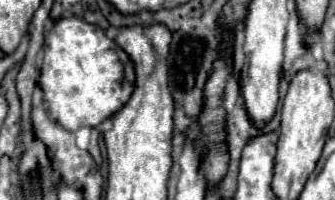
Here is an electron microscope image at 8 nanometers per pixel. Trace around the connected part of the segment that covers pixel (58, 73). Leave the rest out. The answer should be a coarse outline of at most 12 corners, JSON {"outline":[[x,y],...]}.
{"outline":[[80,17],[44,39],[40,83],[68,131],[136,89],[130,55]]}

